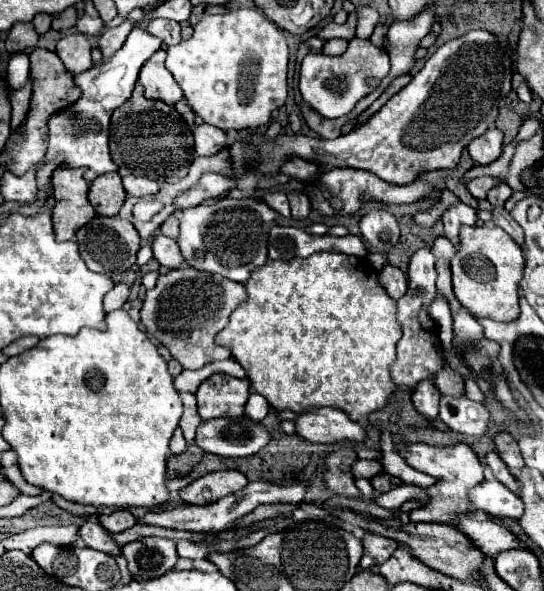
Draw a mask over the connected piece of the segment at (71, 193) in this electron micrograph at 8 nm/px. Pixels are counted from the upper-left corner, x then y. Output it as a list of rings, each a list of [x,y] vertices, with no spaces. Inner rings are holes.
[[[55,168],[53,170],[53,226],[57,242],[73,240],[77,230],[93,220],[95,210],[87,200],[89,184],[83,180],[81,168]]]

